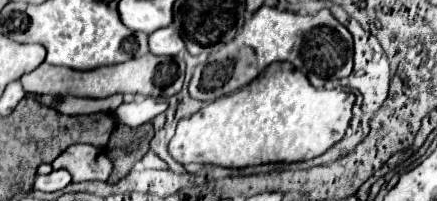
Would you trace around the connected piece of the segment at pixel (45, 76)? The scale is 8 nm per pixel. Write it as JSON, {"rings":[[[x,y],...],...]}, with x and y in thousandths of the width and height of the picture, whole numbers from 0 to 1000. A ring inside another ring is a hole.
{"rings":[[[332,269],[323,289],[304,289],[281,318],[263,328],[231,328],[204,358],[181,358],[144,328],[121,328],[98,308],[76,358],[48,388],[48,418],[66,458],[85,468],[117,468],[117,478],[185,478],[185,488],[245,488],[254,468],[323,468],[346,488],[387,488],[405,468],[419,428],[423,388],[423,308],[414,289],[391,279],[355,279]]]}

